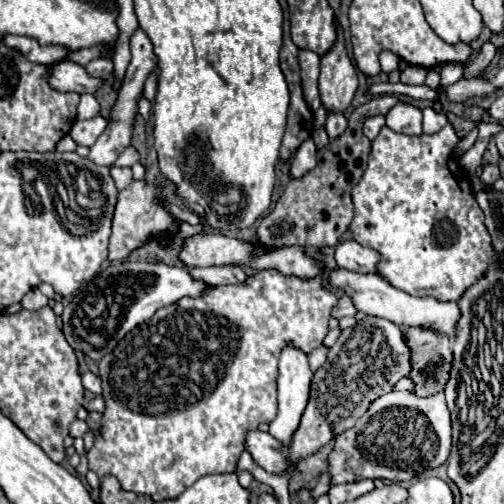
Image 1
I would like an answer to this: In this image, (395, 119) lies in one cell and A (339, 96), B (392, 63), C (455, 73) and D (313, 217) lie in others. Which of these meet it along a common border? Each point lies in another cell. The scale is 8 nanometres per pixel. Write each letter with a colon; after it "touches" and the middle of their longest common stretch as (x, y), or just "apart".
A: apart
B: apart
C: apart
D: touches (392, 107)

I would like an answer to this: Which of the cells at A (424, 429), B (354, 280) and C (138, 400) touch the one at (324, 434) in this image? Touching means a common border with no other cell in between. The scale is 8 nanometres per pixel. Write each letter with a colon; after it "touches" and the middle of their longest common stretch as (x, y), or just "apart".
A: touches (363, 413)
B: touches (384, 319)
C: touches (245, 435)

